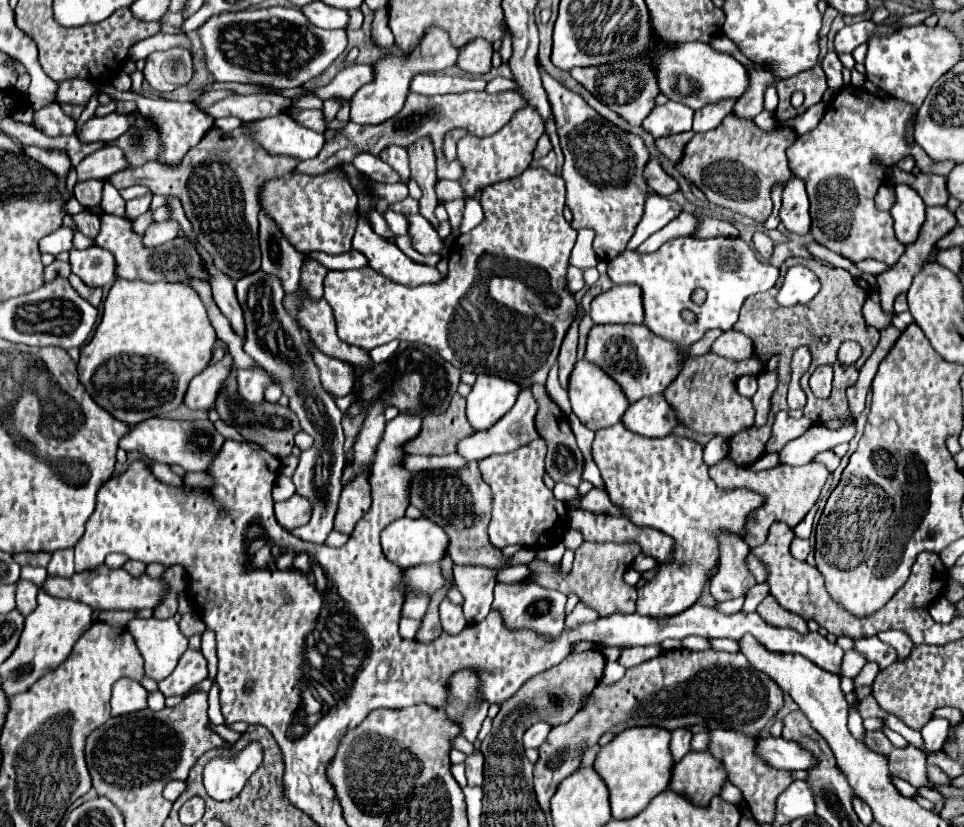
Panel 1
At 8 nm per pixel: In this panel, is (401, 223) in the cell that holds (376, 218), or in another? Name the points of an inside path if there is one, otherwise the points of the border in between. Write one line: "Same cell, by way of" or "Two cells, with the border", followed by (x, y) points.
Two cells, with the border (384, 216), (385, 220), (387, 221), (387, 224), (389, 225), (389, 228), (391, 228), (391, 230), (398, 237)

